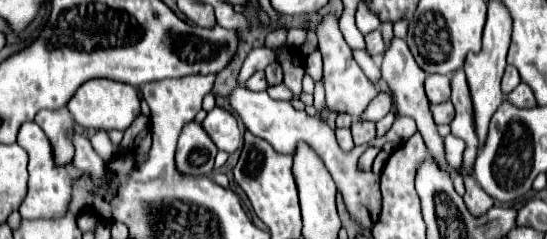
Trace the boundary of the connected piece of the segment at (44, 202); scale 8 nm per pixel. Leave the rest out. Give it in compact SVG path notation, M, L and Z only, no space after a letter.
M24 122L18 132L18 144L28 152L28 194L24 196L18 212L22 218L56 218L66 212L72 192L72 180L82 176L80 170L74 170L70 164L58 168L52 160L52 146L36 122Z

